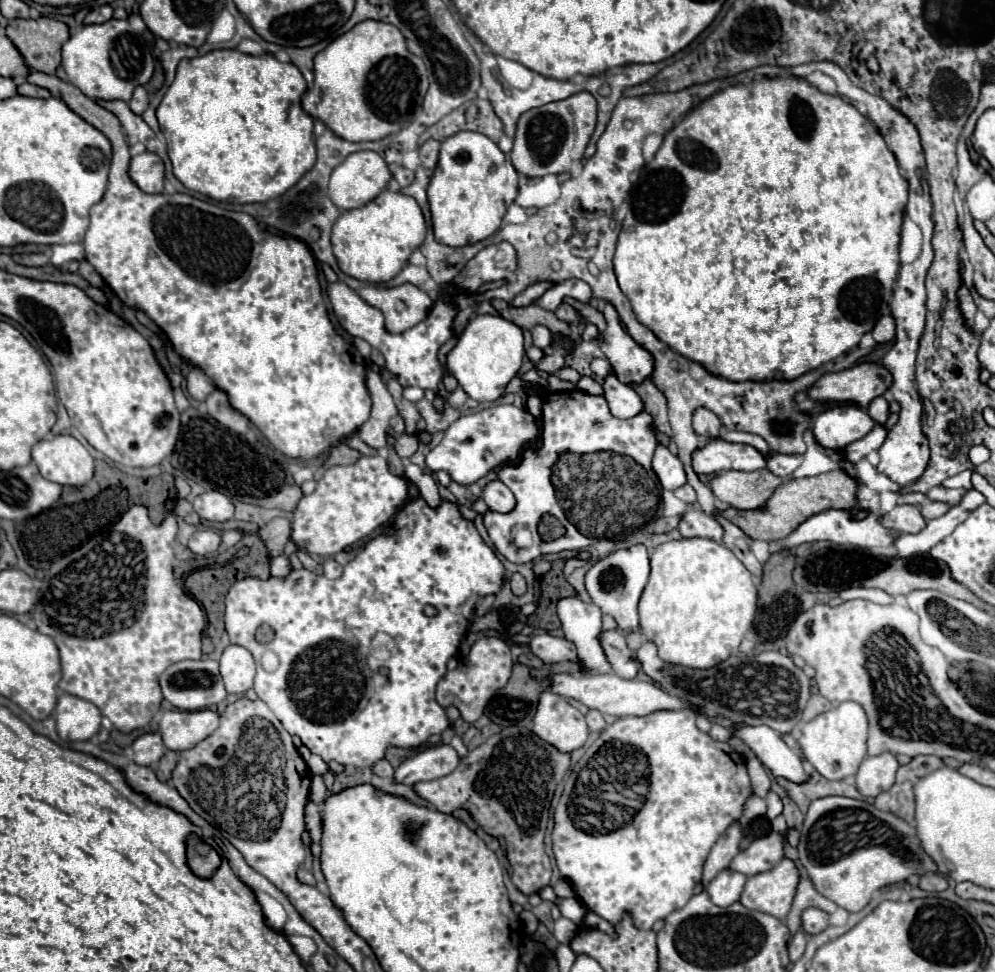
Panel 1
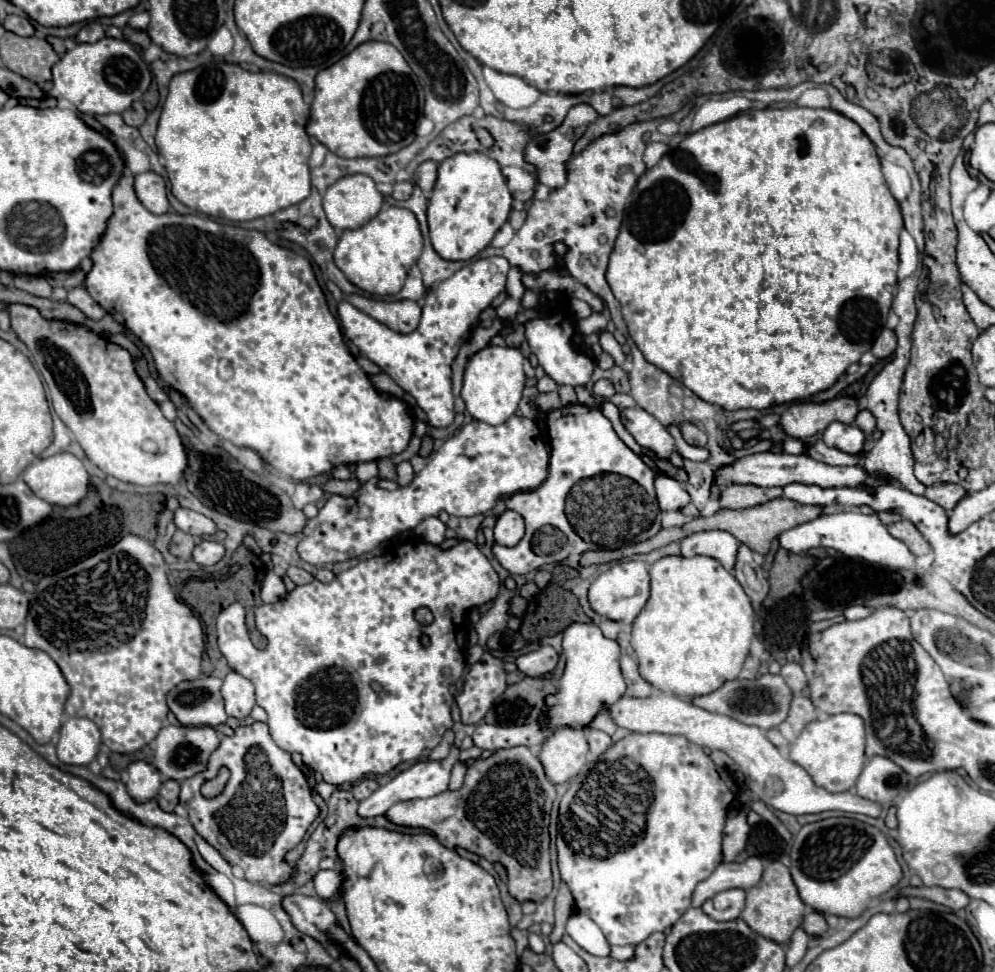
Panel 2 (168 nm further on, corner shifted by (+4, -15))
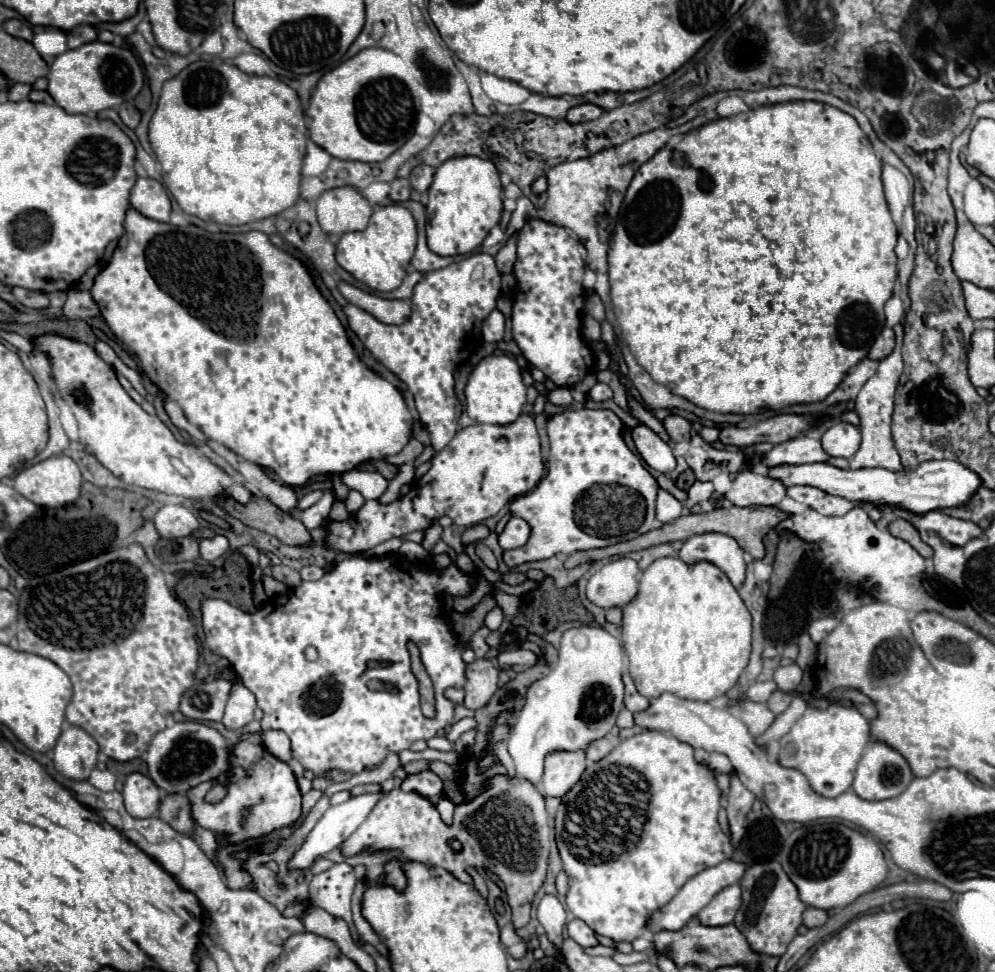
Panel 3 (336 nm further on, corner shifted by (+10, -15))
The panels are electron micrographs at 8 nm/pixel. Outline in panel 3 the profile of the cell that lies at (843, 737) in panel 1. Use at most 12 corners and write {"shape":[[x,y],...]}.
{"shape":[[808,708],[778,762],[818,794],[852,786],[868,740],[856,708]]}

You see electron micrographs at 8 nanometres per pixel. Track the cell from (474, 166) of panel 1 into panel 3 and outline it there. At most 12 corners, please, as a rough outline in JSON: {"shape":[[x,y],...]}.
{"shape":[[448,158],[428,188],[438,256],[470,254],[500,222],[496,166]]}

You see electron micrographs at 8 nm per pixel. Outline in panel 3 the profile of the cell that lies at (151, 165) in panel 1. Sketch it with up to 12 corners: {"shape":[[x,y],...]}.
{"shape":[[138,178],[130,204],[168,222],[170,198],[154,178]]}

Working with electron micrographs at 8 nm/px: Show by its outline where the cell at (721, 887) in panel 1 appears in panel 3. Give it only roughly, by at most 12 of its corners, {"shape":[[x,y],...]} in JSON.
{"shape":[[738,884],[724,888],[698,912],[706,926],[734,922],[742,890]]}

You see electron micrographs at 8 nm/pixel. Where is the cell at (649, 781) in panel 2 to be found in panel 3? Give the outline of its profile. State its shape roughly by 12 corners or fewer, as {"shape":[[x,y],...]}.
{"shape":[[646,730],[562,796],[568,910],[632,942],[732,856],[694,748]]}

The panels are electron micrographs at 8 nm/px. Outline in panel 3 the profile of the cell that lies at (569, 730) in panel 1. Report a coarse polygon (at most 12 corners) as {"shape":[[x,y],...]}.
{"shape":[[584,750],[546,756],[538,790],[564,796],[586,768]]}

